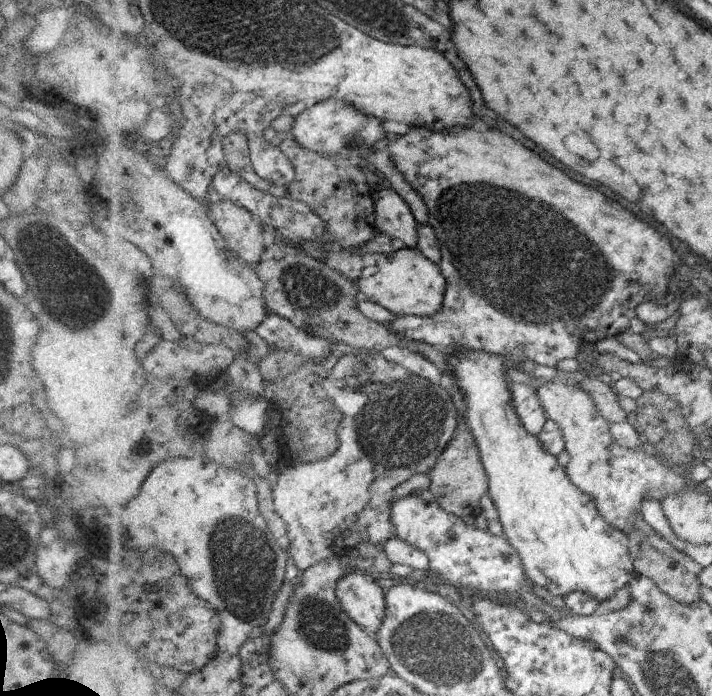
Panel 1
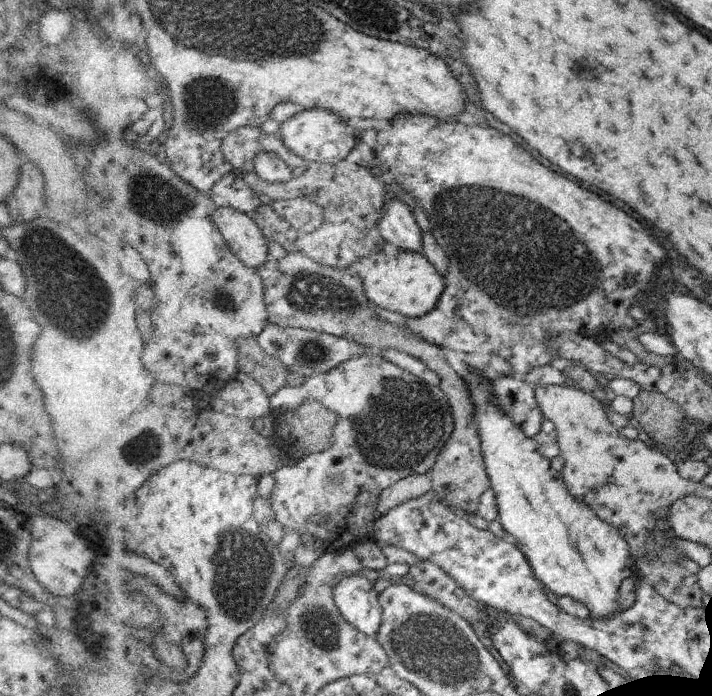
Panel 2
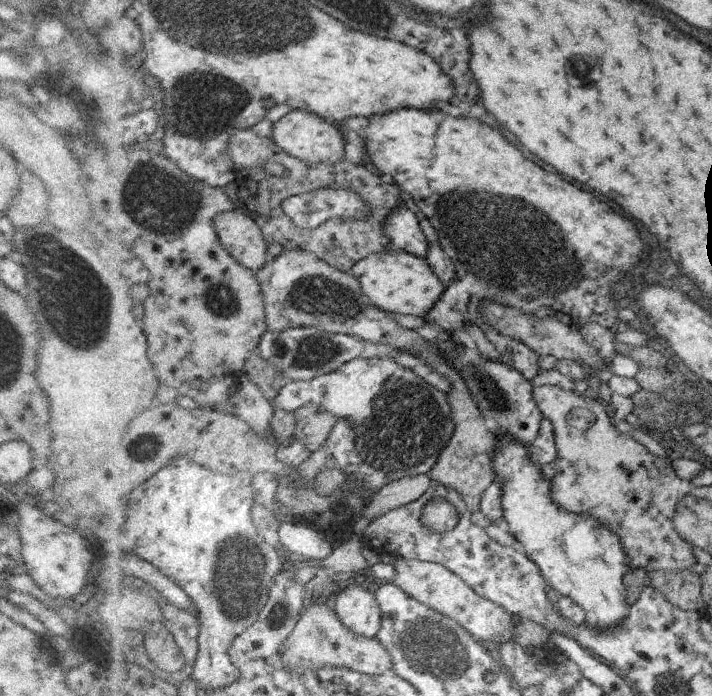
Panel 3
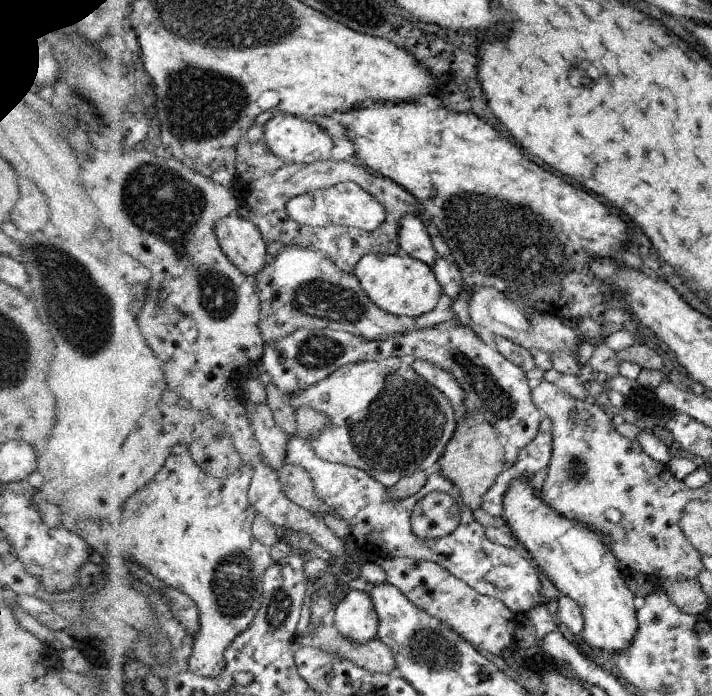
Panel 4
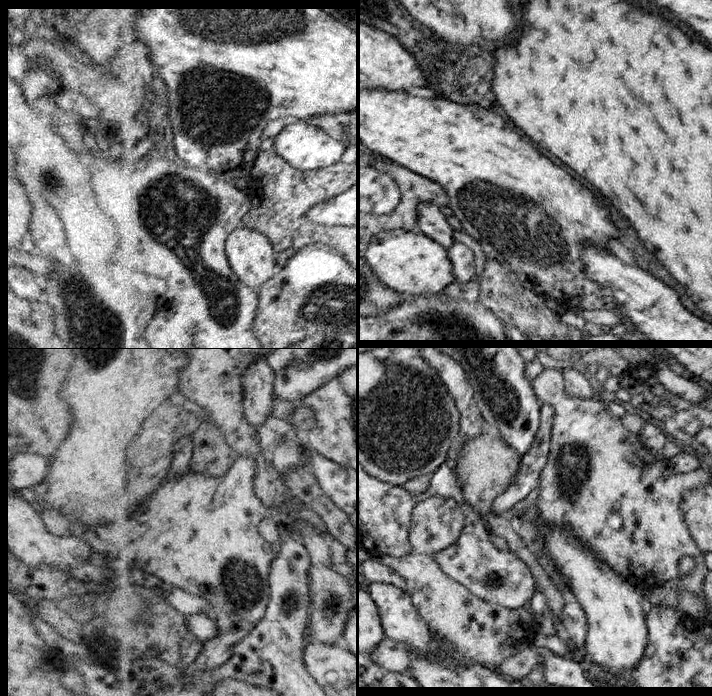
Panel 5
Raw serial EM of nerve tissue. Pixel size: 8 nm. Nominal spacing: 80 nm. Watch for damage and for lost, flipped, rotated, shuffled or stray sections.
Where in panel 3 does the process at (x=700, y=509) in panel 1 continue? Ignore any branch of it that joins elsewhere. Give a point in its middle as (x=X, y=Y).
(x=707, y=525)

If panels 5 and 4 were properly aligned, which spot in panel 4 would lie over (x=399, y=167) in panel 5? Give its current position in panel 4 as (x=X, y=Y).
(x=387, y=182)

